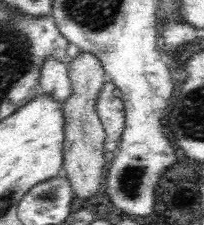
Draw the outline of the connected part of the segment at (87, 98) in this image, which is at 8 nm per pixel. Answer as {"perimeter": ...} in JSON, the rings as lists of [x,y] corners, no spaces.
{"perimeter":[[[83,51],[80,56],[71,59],[68,66],[72,93],[71,97],[61,105],[64,111],[62,170],[71,182],[74,195],[87,199],[97,193],[97,190],[103,189],[101,181],[105,178],[109,162],[104,148],[106,133],[96,112],[96,95],[109,80],[99,60],[90,53]]]}

